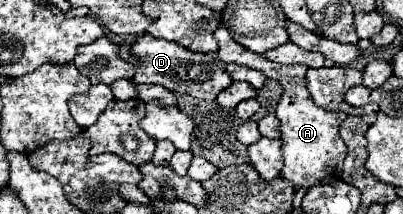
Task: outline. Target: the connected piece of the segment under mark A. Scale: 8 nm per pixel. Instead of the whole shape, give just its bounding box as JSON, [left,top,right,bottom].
[216,26,346,186]

